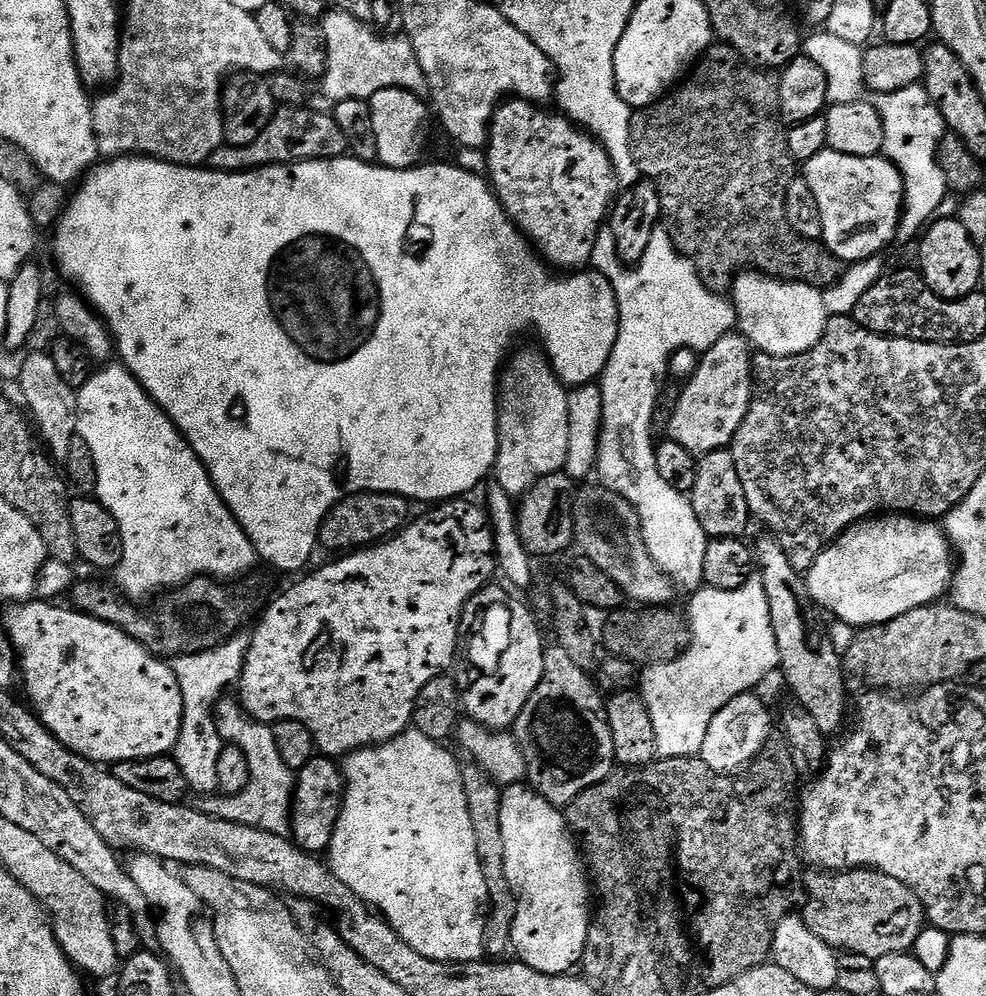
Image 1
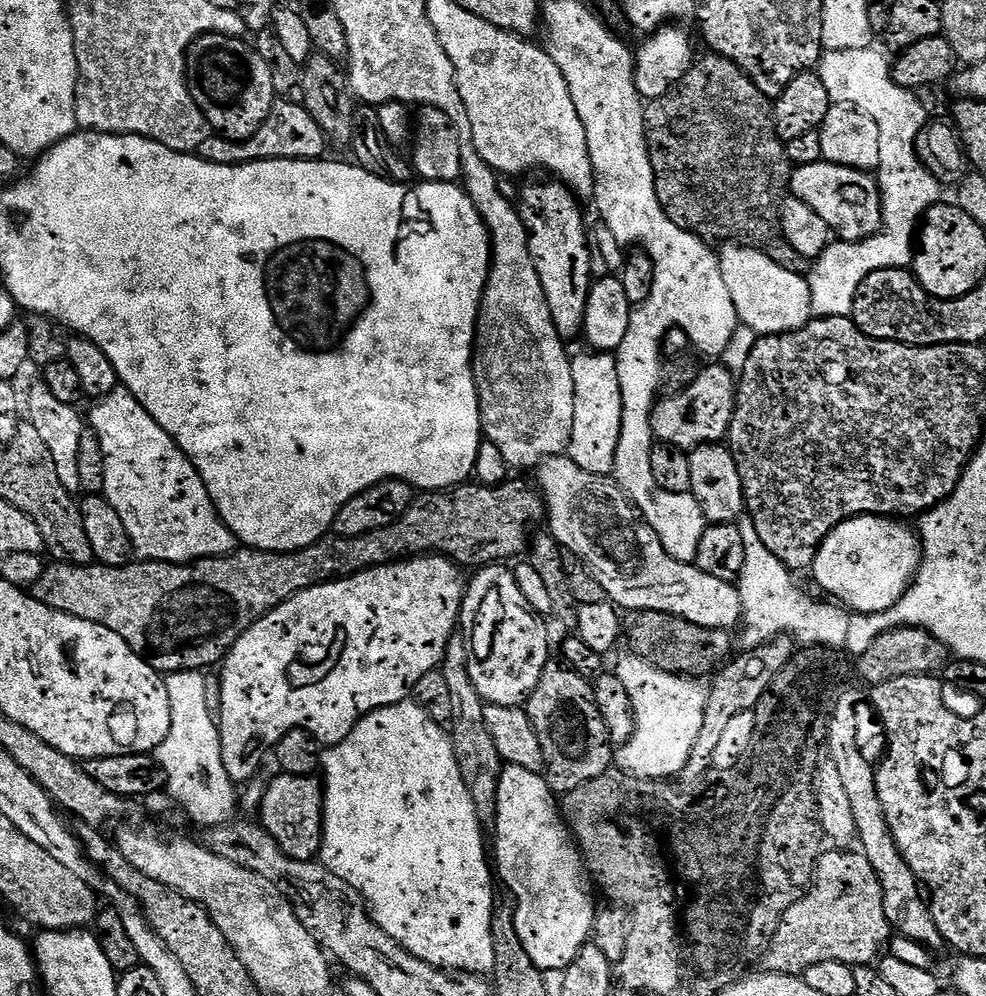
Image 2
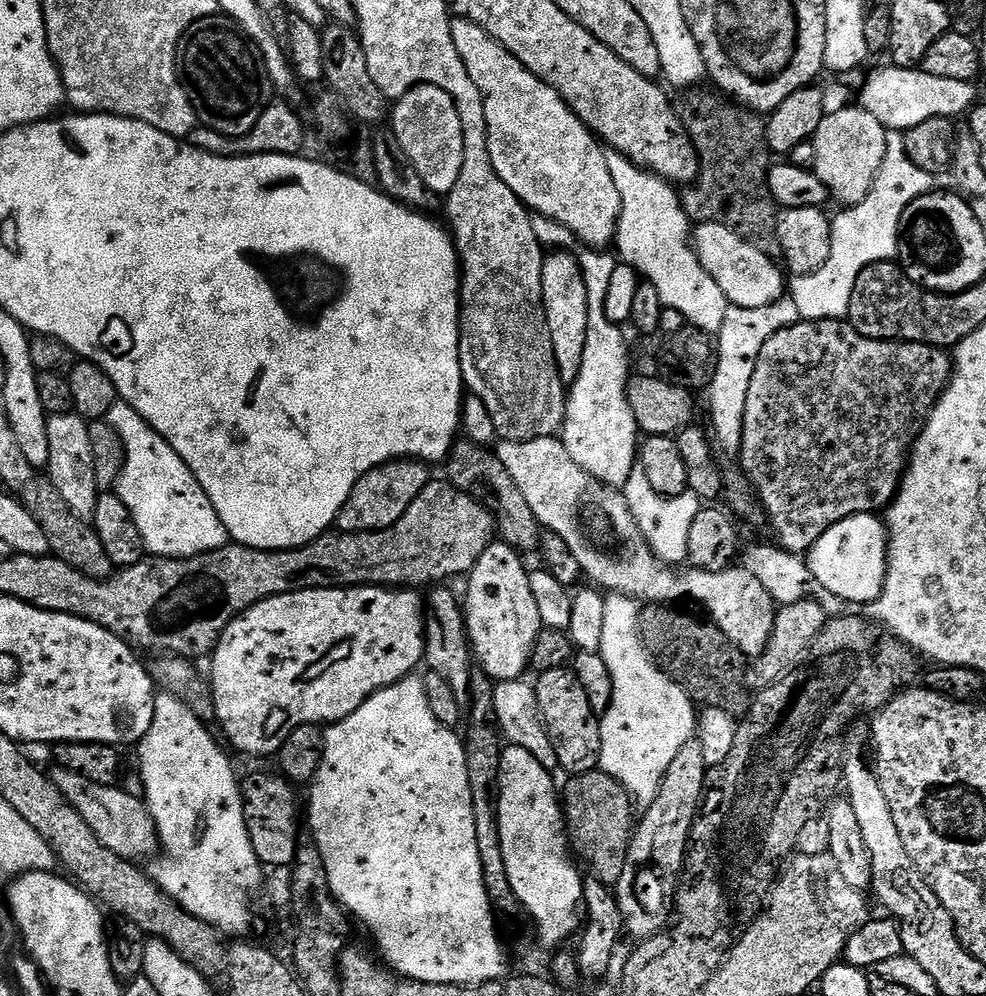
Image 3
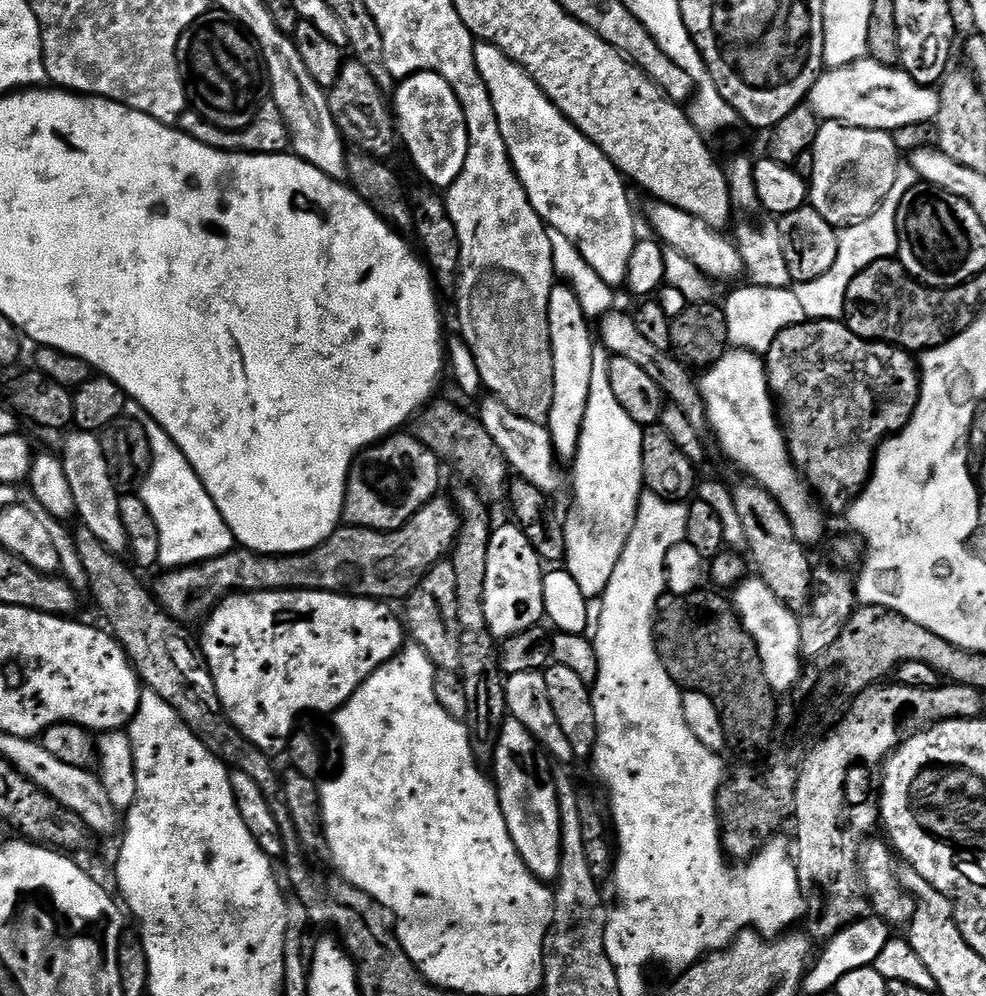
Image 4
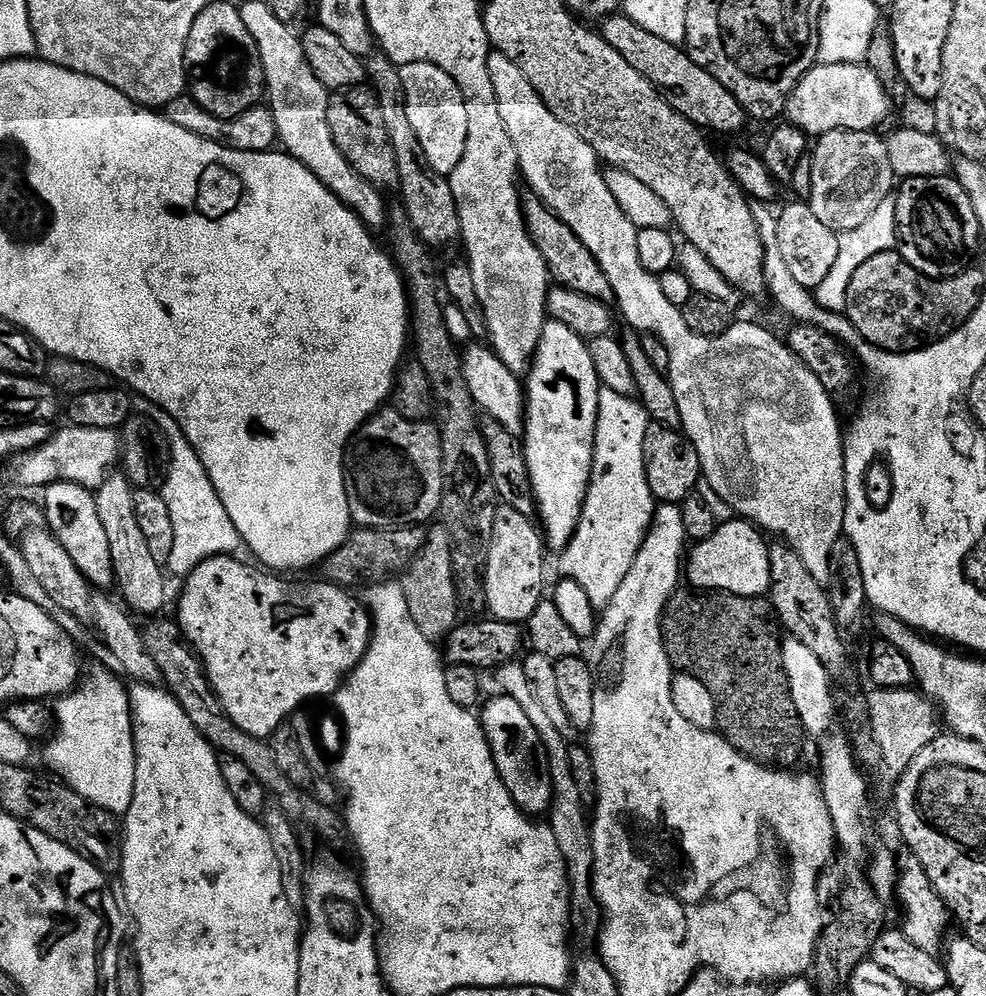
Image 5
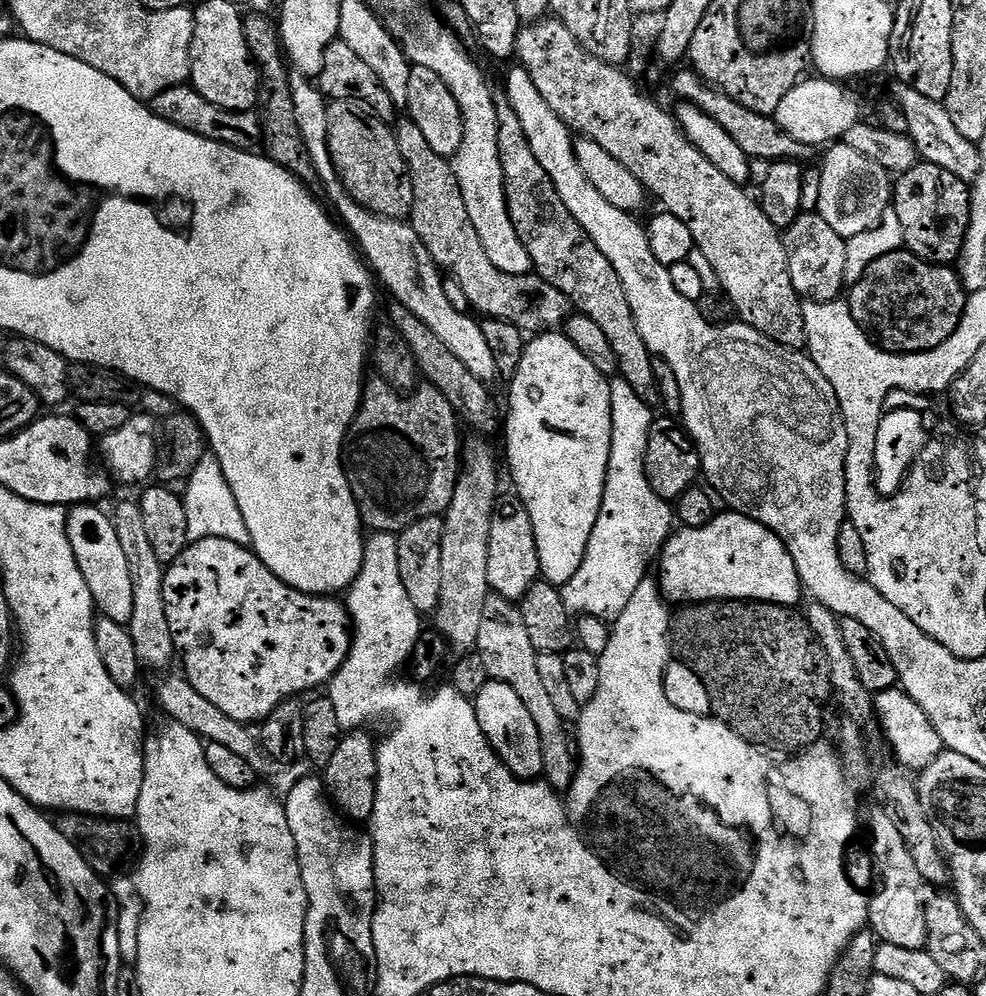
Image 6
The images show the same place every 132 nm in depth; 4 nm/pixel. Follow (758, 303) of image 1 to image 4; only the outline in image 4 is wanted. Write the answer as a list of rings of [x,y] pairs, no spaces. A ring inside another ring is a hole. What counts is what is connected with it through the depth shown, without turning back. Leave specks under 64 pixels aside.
[[[656,202],[651,206],[653,208],[646,213],[646,219],[654,236],[656,232],[655,239],[665,249],[694,262],[694,266],[698,266],[698,270],[702,270],[705,276],[716,282],[736,280],[739,276],[745,275],[740,249],[729,237],[729,241],[724,237],[723,231],[706,226],[706,222],[702,222],[702,218],[694,218],[694,214],[686,214],[686,210],[678,210],[669,204]]]

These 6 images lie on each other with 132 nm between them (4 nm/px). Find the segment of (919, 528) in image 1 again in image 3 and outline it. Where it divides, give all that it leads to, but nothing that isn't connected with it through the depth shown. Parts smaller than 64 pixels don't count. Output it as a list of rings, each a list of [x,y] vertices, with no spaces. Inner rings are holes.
[[[863,512],[830,526],[830,530],[814,542],[806,554],[806,561],[819,587],[837,595],[849,606],[873,604],[882,594],[888,569],[888,530],[885,521],[879,515]]]

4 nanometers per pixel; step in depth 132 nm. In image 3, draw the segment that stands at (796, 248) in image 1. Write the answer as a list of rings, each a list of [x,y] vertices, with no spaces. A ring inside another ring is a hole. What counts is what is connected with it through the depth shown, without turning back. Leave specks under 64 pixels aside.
[[[697,86],[687,89],[683,93],[684,101],[679,101],[678,111],[680,121],[686,126],[690,138],[696,146],[700,156],[700,172],[694,183],[683,189],[680,205],[689,221],[696,224],[721,224],[734,230],[746,242],[750,242],[758,250],[773,258],[783,257],[784,251],[778,242],[776,217],[778,205],[776,199],[770,194],[768,185],[768,172],[774,163],[774,154],[766,142],[768,125],[761,113],[745,108],[735,100],[721,94],[719,91],[703,92],[703,87]]]

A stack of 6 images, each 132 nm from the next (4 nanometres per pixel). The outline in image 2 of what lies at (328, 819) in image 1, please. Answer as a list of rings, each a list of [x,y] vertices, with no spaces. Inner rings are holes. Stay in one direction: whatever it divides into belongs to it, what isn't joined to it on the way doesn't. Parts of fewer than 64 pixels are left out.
[[[280,772],[264,784],[258,823],[278,842],[278,850],[295,860],[316,860],[324,833],[324,786],[319,775],[295,776]]]

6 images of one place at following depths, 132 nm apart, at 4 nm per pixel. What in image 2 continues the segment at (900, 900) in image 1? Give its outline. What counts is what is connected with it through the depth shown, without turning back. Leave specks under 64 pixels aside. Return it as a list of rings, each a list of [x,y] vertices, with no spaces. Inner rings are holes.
[[[821,851],[810,887],[801,895],[798,902],[794,902],[794,906],[790,906],[790,910],[786,910],[780,925],[772,933],[762,956],[762,964],[767,971],[795,976],[803,974],[818,962],[842,962],[849,966],[872,964],[881,955],[880,947],[883,944],[885,947],[889,943],[894,929],[886,918],[882,886],[878,882],[878,874],[874,874],[874,866],[870,866],[863,851],[832,851],[836,852]]]

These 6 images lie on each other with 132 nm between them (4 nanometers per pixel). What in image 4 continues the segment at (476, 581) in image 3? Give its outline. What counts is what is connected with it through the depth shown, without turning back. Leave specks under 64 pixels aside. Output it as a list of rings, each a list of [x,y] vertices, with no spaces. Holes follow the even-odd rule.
[[[515,523],[493,527],[486,554],[486,590],[484,609],[486,626],[497,641],[510,638],[522,630],[537,627],[545,619],[543,580],[546,573],[540,555],[530,546],[530,538]]]

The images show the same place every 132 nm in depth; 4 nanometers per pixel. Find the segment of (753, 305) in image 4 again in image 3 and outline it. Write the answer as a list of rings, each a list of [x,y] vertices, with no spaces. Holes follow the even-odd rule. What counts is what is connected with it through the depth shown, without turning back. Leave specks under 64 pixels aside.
[[[790,296],[780,297],[769,306],[760,307],[734,307],[729,305],[725,321],[717,332],[717,362],[715,376],[706,389],[710,404],[710,416],[712,418],[712,434],[715,443],[721,453],[728,456],[727,459],[736,460],[740,457],[742,444],[742,430],[744,429],[746,393],[750,388],[750,379],[753,377],[754,366],[757,364],[757,356],[761,353],[762,346],[766,344],[780,329],[799,323],[801,320],[796,303]]]

